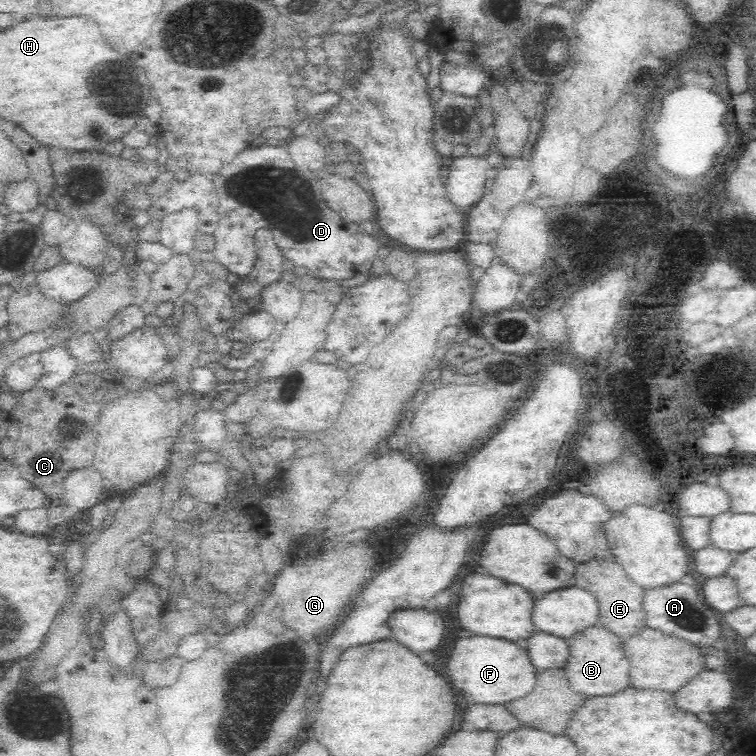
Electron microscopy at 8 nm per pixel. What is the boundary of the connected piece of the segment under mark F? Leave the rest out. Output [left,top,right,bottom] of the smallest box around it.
[446,636,534,704]

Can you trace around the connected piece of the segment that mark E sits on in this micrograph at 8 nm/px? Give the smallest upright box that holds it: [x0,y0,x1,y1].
[574,560,644,636]

